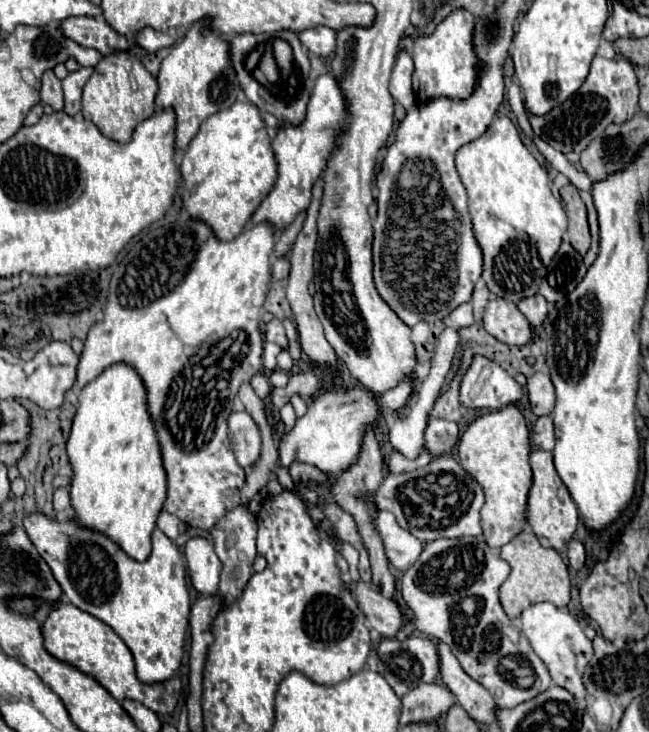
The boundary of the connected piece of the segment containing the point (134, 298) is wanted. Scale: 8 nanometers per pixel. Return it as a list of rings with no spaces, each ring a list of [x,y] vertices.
[[[180,217],[168,225],[158,225],[158,229],[148,229],[140,241],[128,251],[128,255],[120,261],[120,265],[116,267],[112,281],[110,281],[110,295],[108,295],[108,305],[104,309],[104,323],[96,323],[90,333],[88,339],[84,343],[84,351],[80,357],[80,365],[78,365],[78,379],[76,379],[76,387],[84,387],[88,381],[92,381],[96,375],[100,375],[106,367],[114,365],[114,363],[130,363],[140,377],[144,379],[144,385],[148,389],[148,409],[152,413],[152,421],[156,425],[158,437],[160,437],[160,445],[162,445],[162,457],[164,457],[164,469],[168,475],[168,499],[164,509],[172,515],[176,515],[178,519],[182,519],[186,525],[208,531],[212,529],[212,525],[228,511],[234,509],[236,505],[240,505],[240,487],[244,485],[244,471],[240,469],[240,465],[236,463],[236,457],[230,449],[230,439],[228,439],[228,415],[232,411],[234,399],[238,395],[238,387],[244,381],[250,381],[262,367],[262,351],[264,351],[264,341],[262,341],[262,333],[260,333],[260,309],[262,303],[266,299],[268,293],[268,285],[272,281],[272,273],[270,273],[270,255],[274,253],[274,229],[270,223],[254,223],[252,227],[246,227],[238,237],[234,237],[232,241],[220,241],[214,231],[200,219],[192,219],[192,217]]]

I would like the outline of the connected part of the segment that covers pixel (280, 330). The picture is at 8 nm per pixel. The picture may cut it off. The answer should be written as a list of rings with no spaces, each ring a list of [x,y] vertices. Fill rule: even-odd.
[[[272,319],[266,327],[264,327],[264,337],[266,341],[272,341],[272,343],[278,343],[282,347],[288,345],[288,339],[286,339],[286,333],[284,333],[284,325],[280,319]]]

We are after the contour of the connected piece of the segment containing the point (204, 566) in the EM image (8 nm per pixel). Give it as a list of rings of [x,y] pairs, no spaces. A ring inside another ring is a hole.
[[[202,537],[190,539],[186,543],[186,559],[192,571],[192,585],[204,595],[216,595],[222,565],[212,549],[212,543]]]

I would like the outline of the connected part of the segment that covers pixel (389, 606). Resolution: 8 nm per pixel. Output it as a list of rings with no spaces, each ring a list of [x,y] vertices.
[[[358,581],[352,589],[360,609],[364,611],[370,627],[374,627],[382,637],[396,637],[398,631],[406,625],[406,619],[394,599],[382,597],[380,591],[368,587],[364,581]]]

